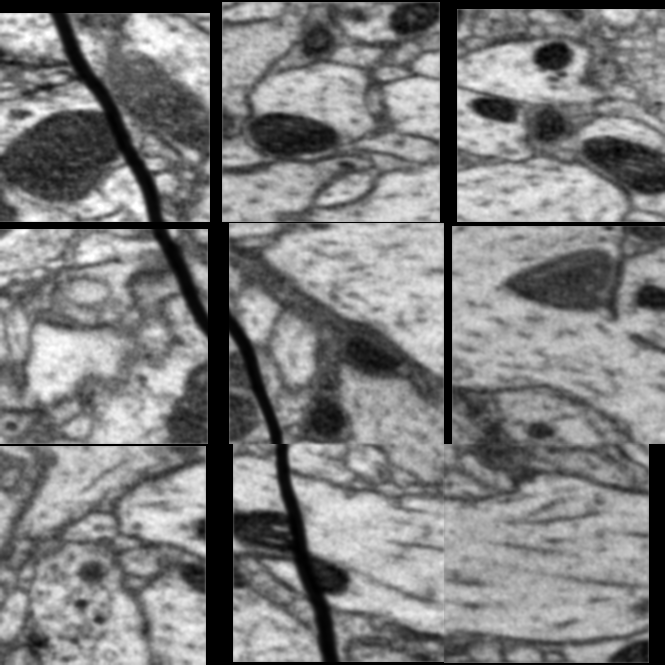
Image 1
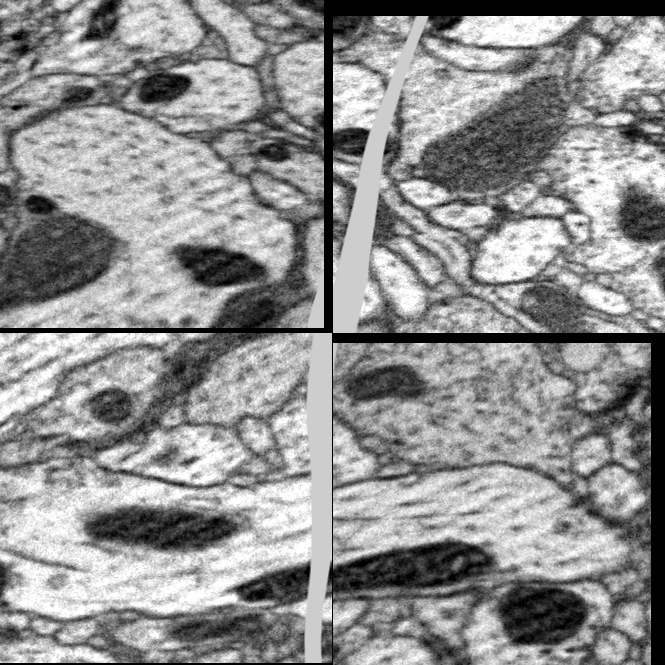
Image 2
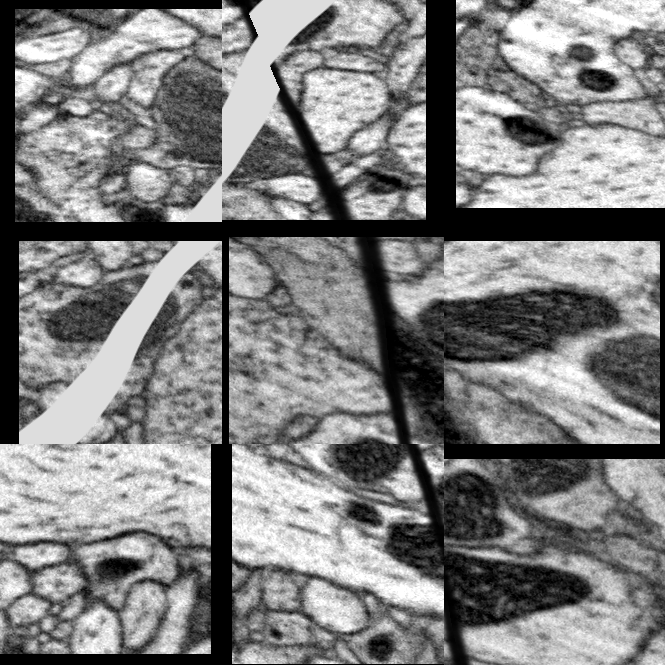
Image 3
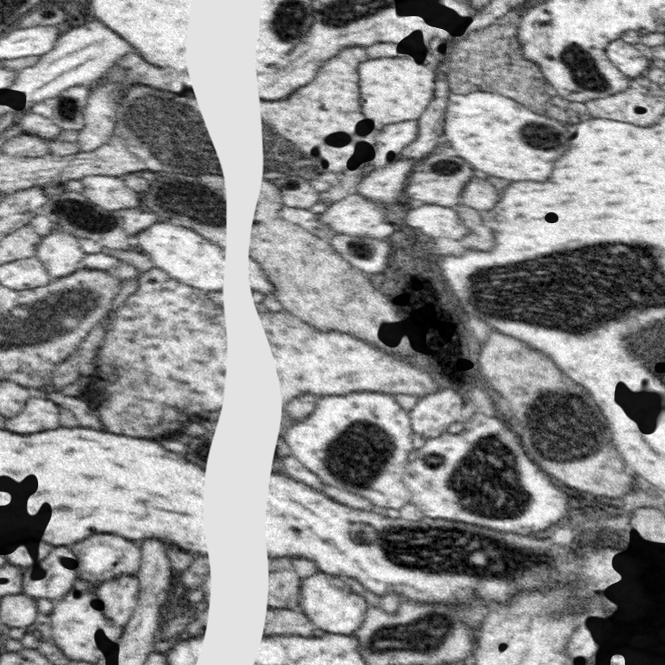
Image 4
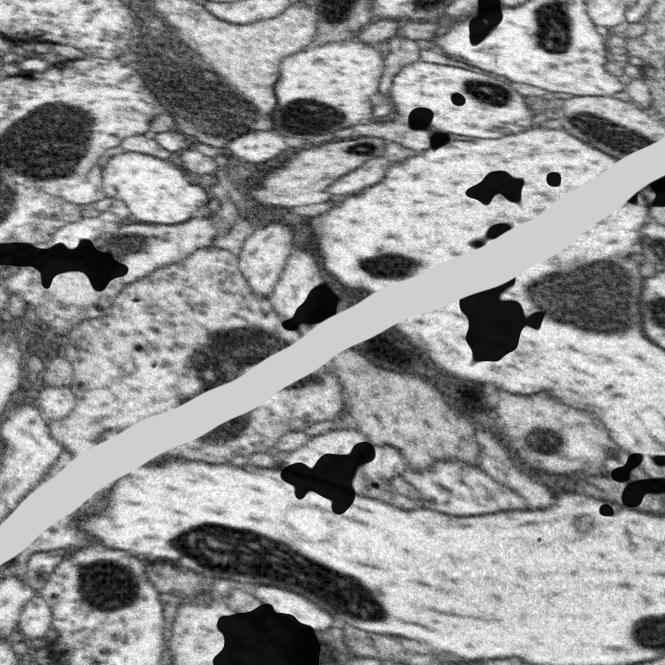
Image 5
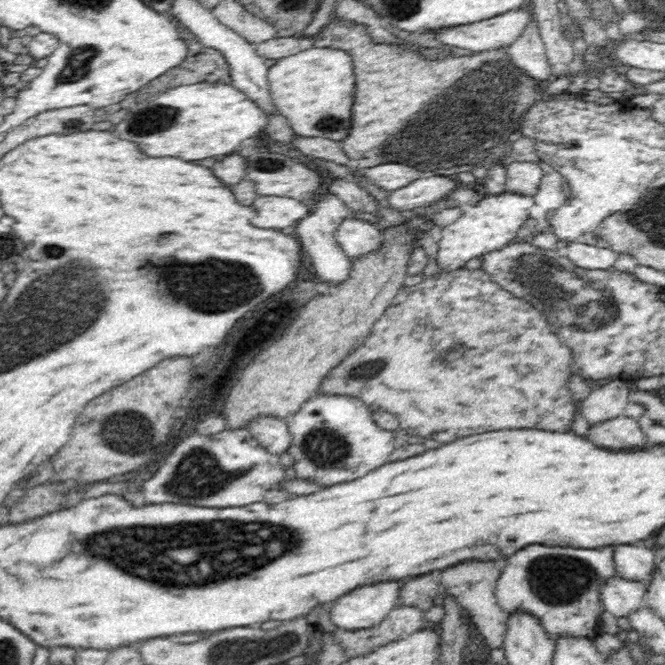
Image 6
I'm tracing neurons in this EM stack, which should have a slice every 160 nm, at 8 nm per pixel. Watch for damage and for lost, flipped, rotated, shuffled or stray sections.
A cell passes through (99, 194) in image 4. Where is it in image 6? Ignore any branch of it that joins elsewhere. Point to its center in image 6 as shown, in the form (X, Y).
(522, 178)

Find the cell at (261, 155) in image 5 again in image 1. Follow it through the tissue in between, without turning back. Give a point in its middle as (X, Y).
(231, 155)

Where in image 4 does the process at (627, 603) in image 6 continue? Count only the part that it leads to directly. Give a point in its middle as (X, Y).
(53, 578)

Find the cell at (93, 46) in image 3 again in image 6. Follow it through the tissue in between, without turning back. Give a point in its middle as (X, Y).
(498, 33)

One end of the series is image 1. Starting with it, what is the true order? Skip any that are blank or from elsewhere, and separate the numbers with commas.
1, 5, 2, 6, 3, 4

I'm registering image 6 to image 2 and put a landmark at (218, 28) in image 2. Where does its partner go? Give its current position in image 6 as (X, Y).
(210, 48)

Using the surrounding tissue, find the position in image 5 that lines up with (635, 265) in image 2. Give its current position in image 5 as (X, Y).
(43, 200)

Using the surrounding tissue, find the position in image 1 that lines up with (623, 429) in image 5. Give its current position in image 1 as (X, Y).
(616, 423)

